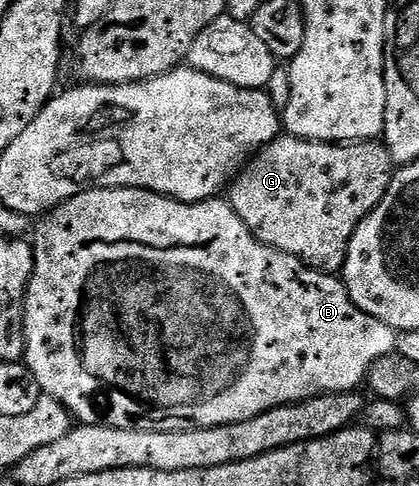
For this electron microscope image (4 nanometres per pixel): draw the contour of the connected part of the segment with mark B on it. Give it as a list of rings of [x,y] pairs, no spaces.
[[[93,187],[92,190],[80,193],[71,199],[66,199],[60,206],[53,207],[46,212],[37,220],[32,231],[33,235],[34,268],[32,269],[32,281],[28,281],[28,293],[24,305],[24,337],[26,338],[24,362],[27,369],[32,373],[32,377],[36,377],[43,395],[60,401],[60,405],[64,405],[66,411],[69,411],[79,424],[104,425],[112,429],[187,431],[188,429],[204,429],[216,425],[228,425],[236,421],[248,421],[265,411],[283,407],[289,403],[303,403],[305,399],[312,399],[315,395],[327,395],[337,391],[358,391],[365,384],[366,374],[370,372],[370,366],[380,357],[395,354],[398,345],[399,332],[388,325],[384,325],[384,321],[364,313],[364,309],[357,307],[350,294],[346,292],[346,284],[342,282],[337,274],[318,271],[315,267],[309,267],[307,263],[303,263],[301,259],[296,258],[294,255],[284,253],[275,247],[266,247],[248,229],[248,225],[244,225],[244,221],[240,221],[240,217],[236,217],[236,213],[231,209],[229,202],[222,197],[205,199],[202,203],[181,203],[179,199],[169,199],[166,195],[158,195],[154,191],[143,191],[140,187]]]

